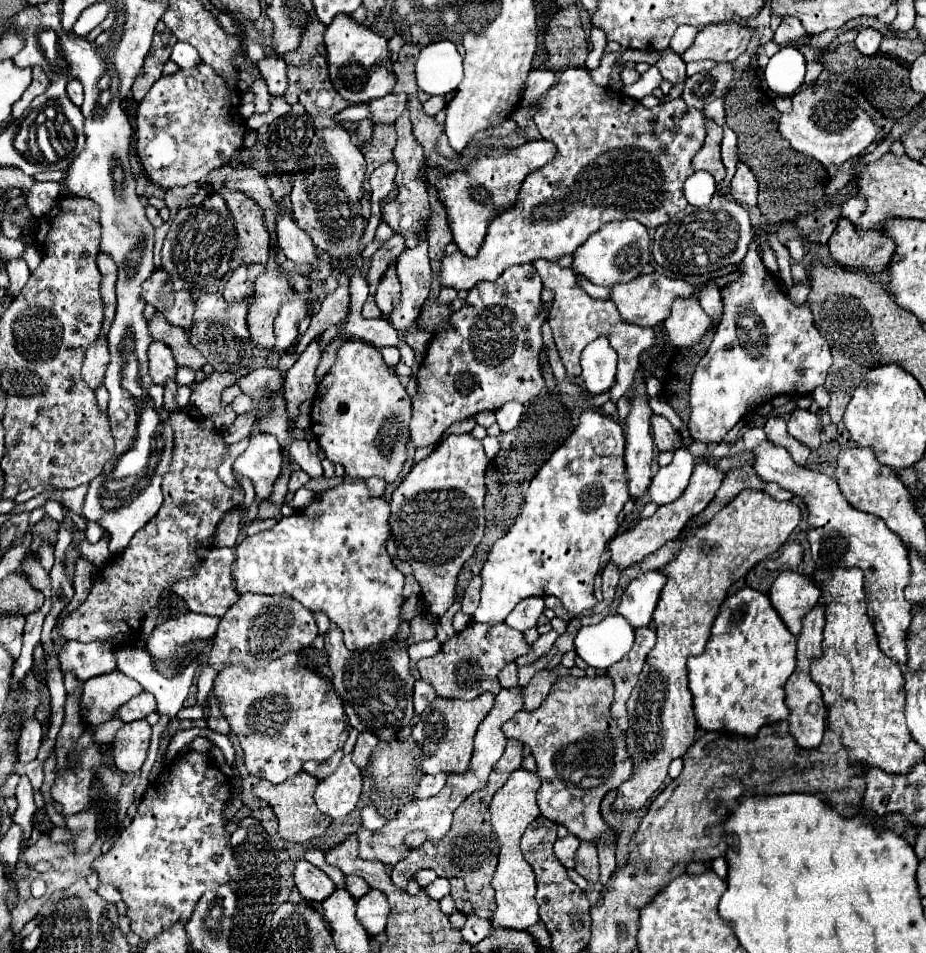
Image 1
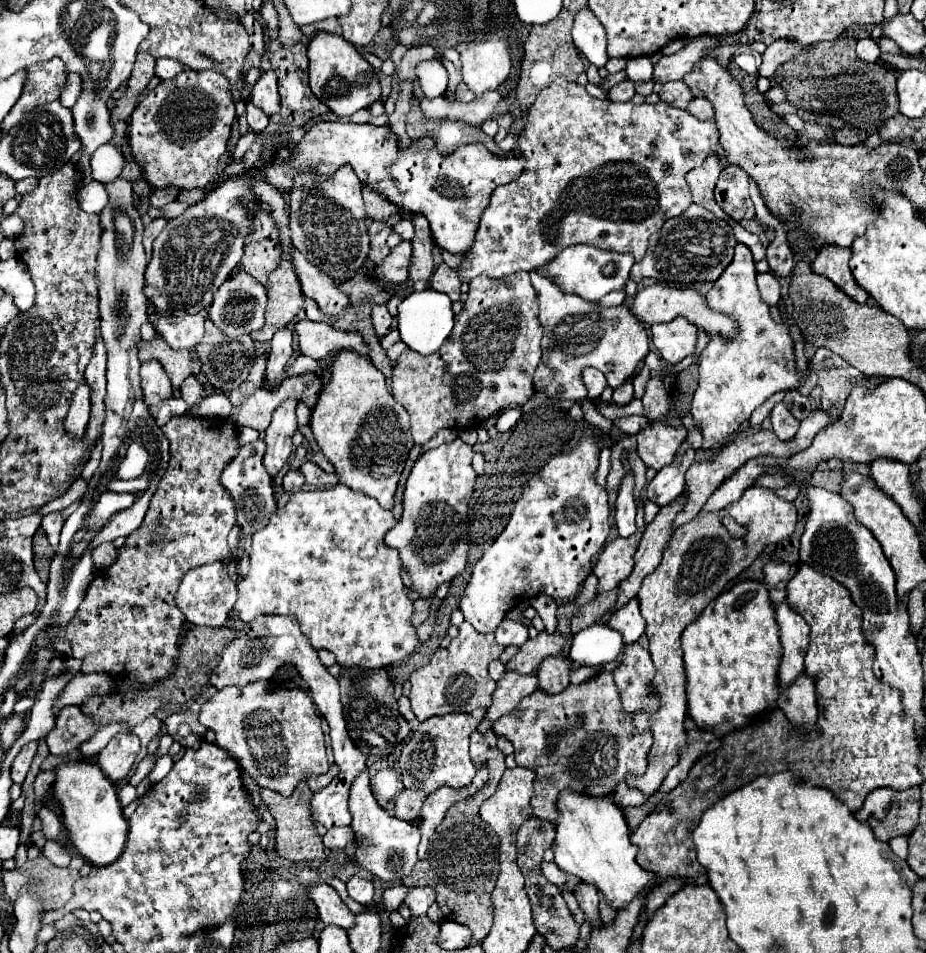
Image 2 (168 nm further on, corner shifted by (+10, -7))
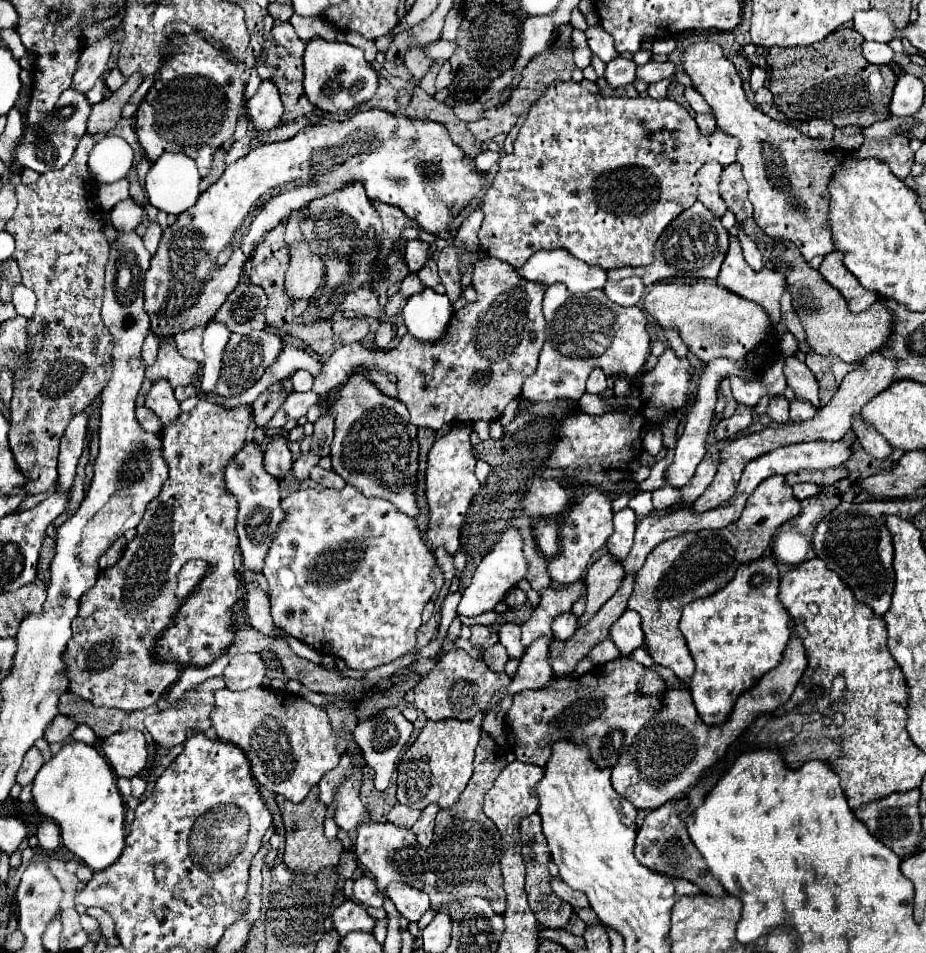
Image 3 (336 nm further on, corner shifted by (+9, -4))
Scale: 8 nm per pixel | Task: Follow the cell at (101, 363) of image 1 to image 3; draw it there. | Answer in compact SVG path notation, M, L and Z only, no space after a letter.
M78 412L62 440L60 440L60 458L58 458L58 490L70 490L74 476L76 476L76 466L84 450L84 438L86 438L86 426L88 426L88 414Z

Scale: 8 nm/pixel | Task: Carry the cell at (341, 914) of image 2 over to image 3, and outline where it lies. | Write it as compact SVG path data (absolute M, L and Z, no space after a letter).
M344 900L332 914L332 924L334 930L340 936L346 936L352 930L362 930L362 932L372 932L374 928L374 918L366 914L366 908L354 900Z

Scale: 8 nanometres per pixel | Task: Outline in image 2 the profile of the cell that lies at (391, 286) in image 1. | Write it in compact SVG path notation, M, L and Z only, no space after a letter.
M377 305L373 307L373 325L375 325L375 333L377 337L385 337L393 325L393 317L389 315L387 307L385 305Z

